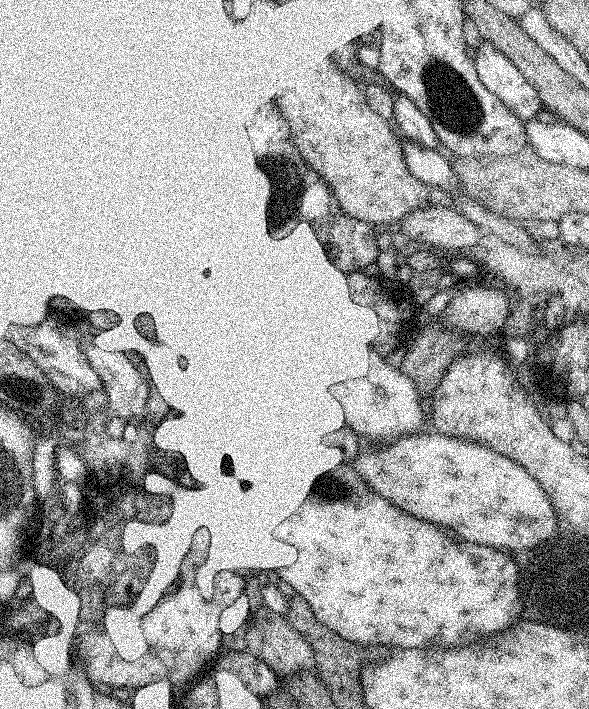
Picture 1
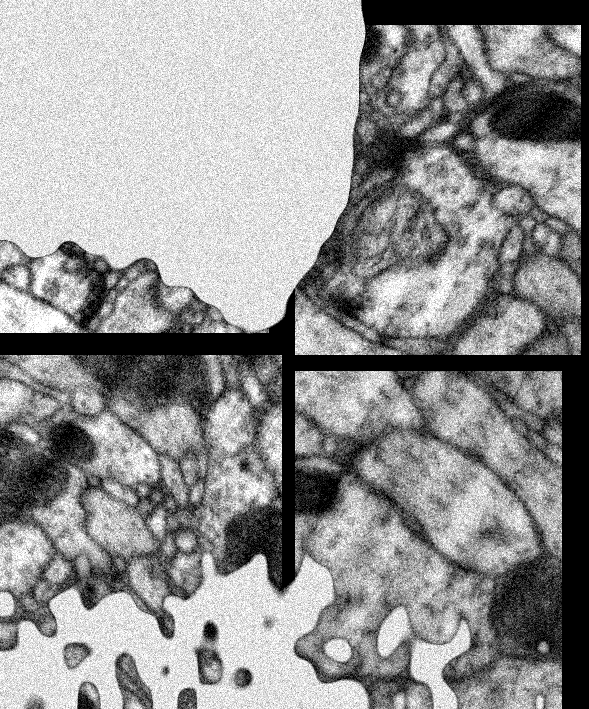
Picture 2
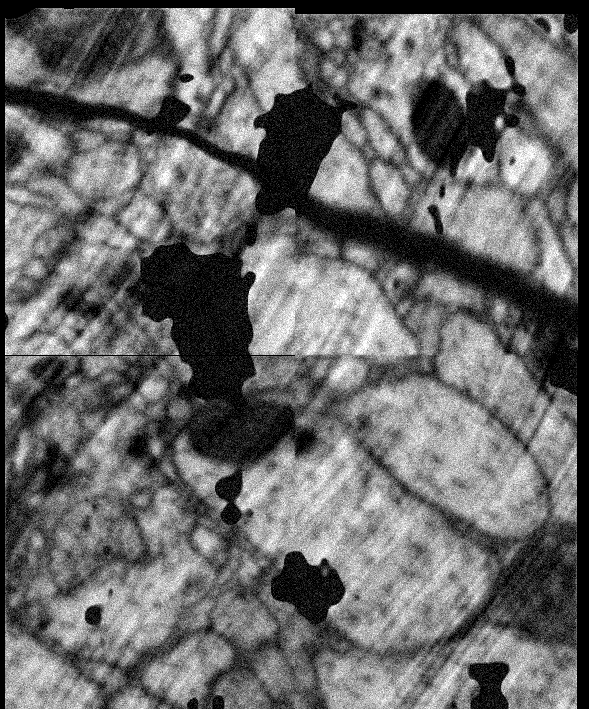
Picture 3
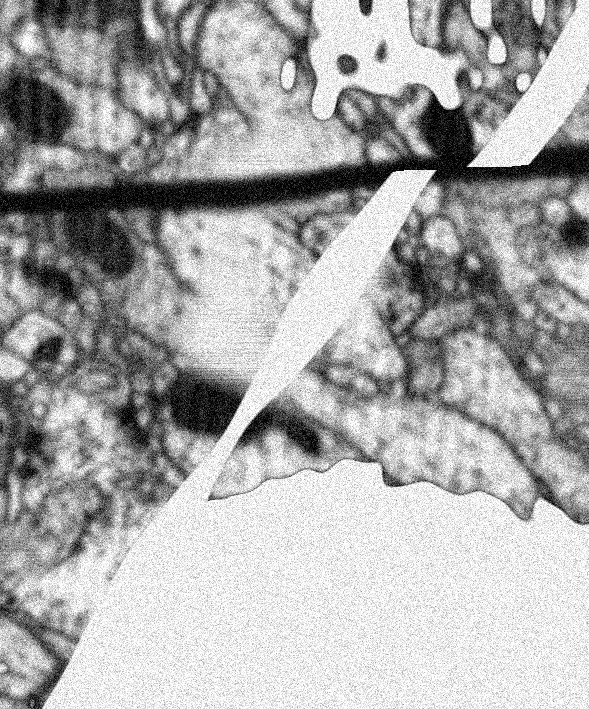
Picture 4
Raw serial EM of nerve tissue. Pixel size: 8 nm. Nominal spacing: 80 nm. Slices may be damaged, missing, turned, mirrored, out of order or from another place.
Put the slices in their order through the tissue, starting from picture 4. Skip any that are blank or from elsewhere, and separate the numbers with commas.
4, 3, 1, 2

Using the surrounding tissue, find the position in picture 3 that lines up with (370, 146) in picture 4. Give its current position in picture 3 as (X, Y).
(366, 163)

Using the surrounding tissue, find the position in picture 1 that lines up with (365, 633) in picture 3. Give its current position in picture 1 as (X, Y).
(399, 630)

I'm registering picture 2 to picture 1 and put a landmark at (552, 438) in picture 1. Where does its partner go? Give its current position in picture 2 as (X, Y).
(523, 445)

